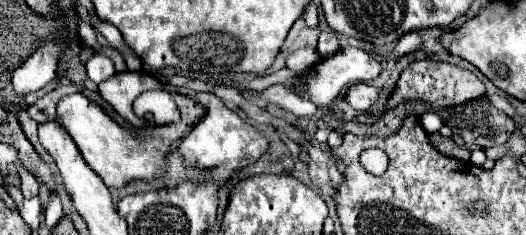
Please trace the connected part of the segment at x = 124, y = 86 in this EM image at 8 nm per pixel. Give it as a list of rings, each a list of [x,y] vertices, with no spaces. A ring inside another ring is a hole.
[[[117,72],[105,82],[99,84],[99,94],[135,128],[143,128],[143,120],[135,116],[133,112],[133,102],[135,98],[145,92],[145,90],[171,90],[171,92],[181,92],[179,88],[169,88],[155,76],[147,72]]]

